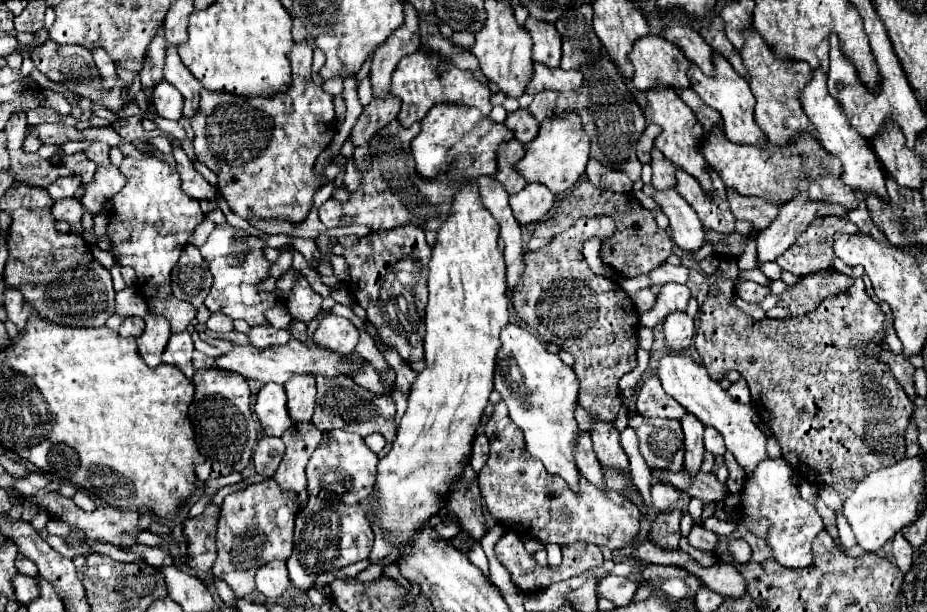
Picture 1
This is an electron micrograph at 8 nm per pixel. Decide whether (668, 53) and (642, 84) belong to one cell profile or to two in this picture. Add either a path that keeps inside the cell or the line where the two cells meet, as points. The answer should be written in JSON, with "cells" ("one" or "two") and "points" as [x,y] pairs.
{"cells":"one","points":[[654,66]]}

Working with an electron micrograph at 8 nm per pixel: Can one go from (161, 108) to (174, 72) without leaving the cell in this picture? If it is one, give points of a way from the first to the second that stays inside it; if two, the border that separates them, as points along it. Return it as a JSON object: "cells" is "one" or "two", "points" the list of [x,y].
{"cells":"two","points":[[164,79],[167,80],[168,83],[171,83],[173,86],[175,86],[175,88],[179,90],[180,95],[183,95],[183,115]]}

